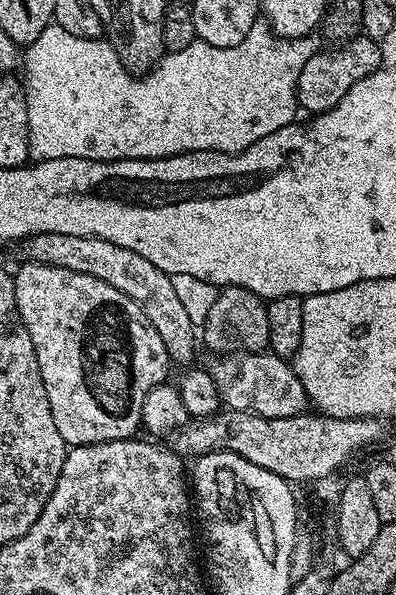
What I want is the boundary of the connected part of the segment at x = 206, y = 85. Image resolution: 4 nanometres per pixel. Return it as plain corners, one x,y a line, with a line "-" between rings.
50,23
39,35
39,39
32,41
23,53
23,88
27,99
27,125
29,127
29,155
34,162
47,159
91,159
92,161
149,161
152,157
174,157
180,153
191,151
215,151
216,153
238,153
251,143
263,139
263,135
271,135
271,131
279,131
279,127
294,124
296,113
299,113
297,104
297,84
299,71
303,71
303,63
311,59
319,51
316,36
307,37
278,37
268,24
258,23
247,31
247,39
235,47
211,47
206,41
193,41
191,47
183,47
183,51
175,51
162,56
156,66
144,75
134,75
121,62
121,56
108,40
95,37
80,37
71,35
71,31
63,31
56,23

